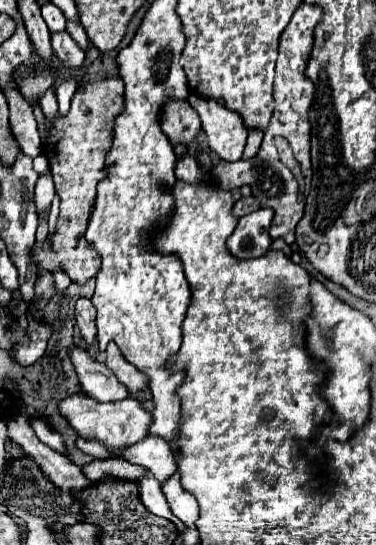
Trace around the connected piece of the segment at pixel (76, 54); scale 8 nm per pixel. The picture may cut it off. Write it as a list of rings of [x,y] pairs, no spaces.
[[[66,31],[52,33],[52,49],[66,69],[80,69],[84,63],[84,51],[72,41],[72,37]]]

